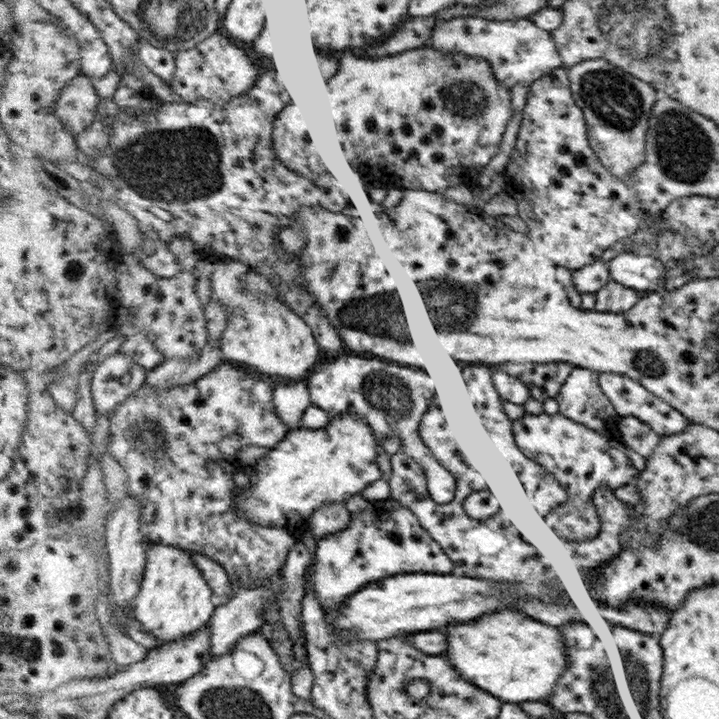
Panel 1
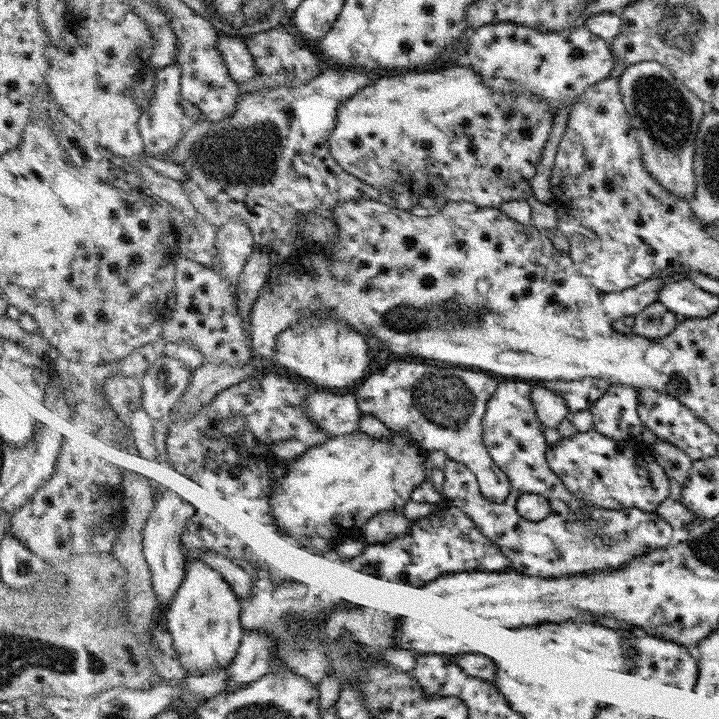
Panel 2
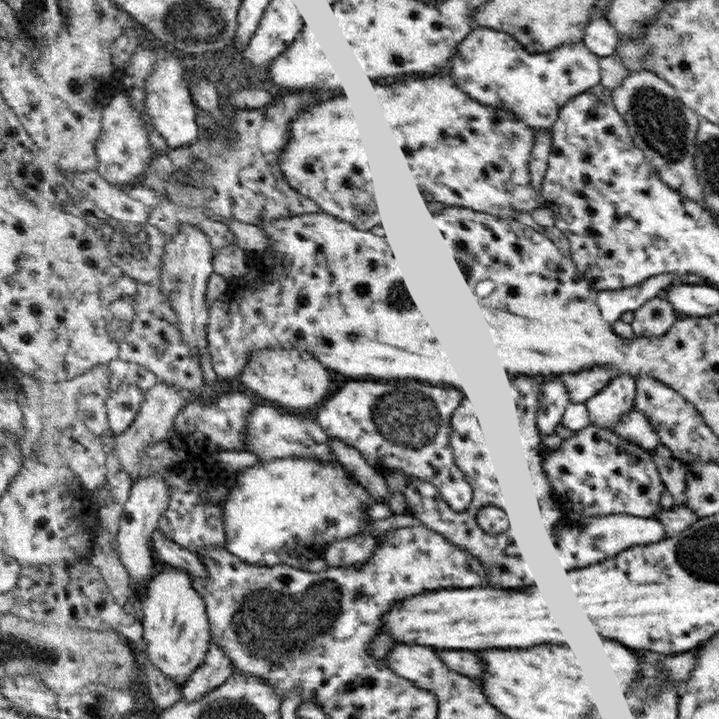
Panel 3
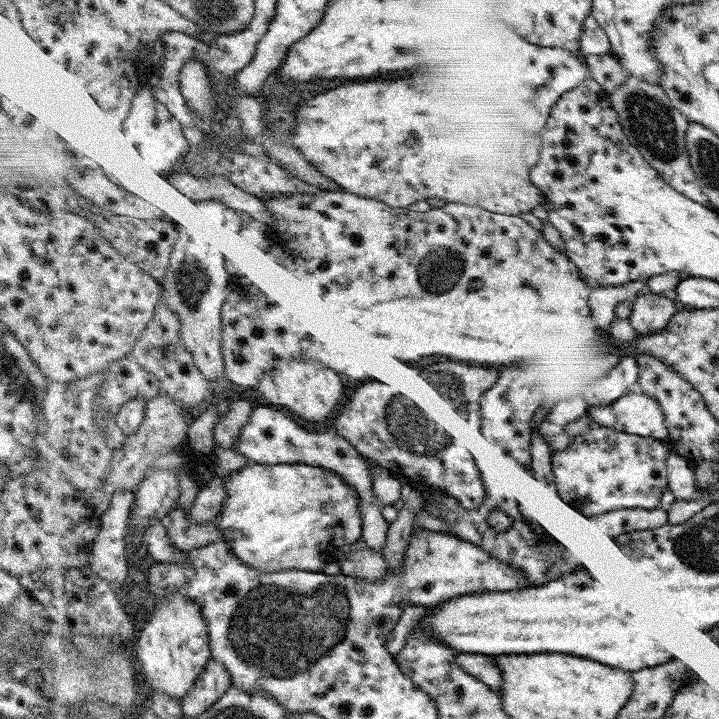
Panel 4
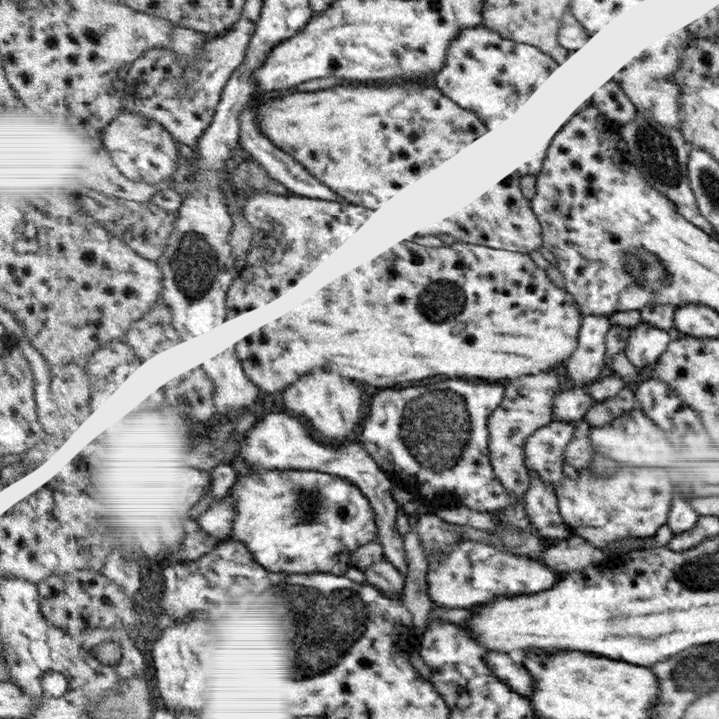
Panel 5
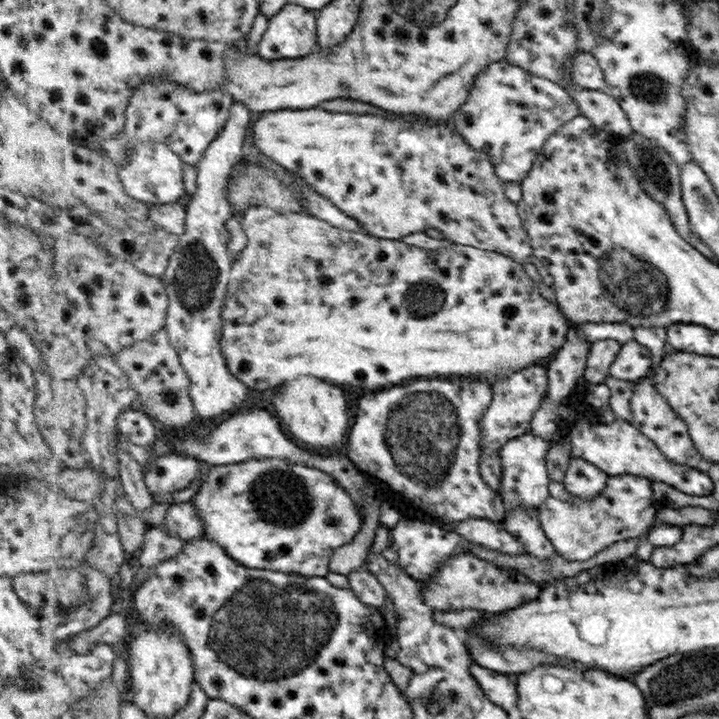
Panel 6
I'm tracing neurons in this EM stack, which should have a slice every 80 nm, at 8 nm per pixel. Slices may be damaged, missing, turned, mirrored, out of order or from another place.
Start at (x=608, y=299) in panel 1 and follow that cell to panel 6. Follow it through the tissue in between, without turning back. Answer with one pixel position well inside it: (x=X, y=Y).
(x=634, y=362)

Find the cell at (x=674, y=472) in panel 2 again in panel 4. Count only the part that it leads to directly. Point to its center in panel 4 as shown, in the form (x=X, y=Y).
(x=683, y=483)

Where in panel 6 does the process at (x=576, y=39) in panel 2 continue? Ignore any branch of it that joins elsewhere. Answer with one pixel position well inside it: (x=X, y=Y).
(x=510, y=115)

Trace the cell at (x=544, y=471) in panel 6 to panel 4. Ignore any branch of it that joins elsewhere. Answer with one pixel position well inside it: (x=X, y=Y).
(x=571, y=410)

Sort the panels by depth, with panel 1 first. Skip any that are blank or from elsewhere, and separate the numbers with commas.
1, 2, 3, 4, 5, 6

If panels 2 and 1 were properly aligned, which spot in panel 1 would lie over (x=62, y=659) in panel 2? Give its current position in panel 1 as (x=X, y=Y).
(x=27, y=650)

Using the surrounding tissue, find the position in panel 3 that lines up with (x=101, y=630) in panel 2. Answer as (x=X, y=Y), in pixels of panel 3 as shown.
(x=81, y=624)

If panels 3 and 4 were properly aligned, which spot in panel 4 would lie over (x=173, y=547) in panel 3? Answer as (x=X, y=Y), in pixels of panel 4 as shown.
(x=177, y=553)

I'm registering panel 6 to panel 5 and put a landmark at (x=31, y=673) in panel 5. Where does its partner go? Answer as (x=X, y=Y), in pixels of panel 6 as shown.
(x=3, y=660)

